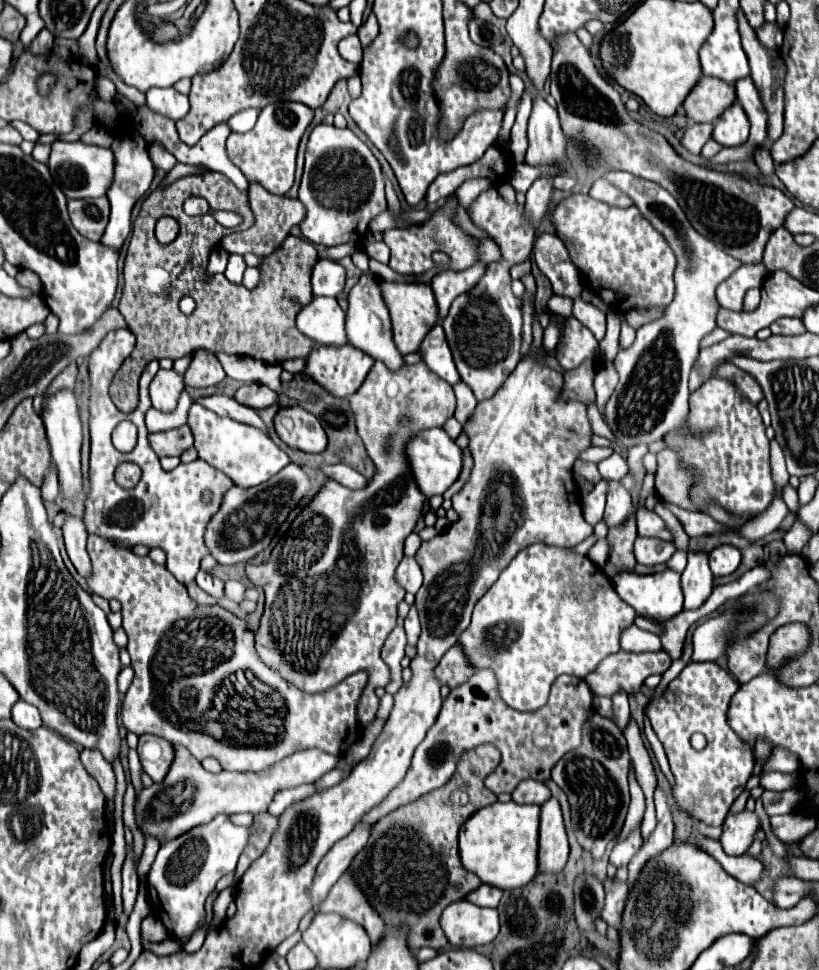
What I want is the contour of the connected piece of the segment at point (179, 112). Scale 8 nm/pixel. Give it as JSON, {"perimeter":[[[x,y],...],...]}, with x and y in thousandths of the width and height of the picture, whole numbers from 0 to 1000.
{"perimeter":[[[182,91],[177,107],[209,124],[219,124],[231,115],[231,101],[214,91]]]}

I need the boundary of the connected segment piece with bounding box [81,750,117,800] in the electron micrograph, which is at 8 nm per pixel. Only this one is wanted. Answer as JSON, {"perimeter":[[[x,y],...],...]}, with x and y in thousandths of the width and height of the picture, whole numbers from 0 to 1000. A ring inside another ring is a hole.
{"perimeter":[[[99,773],[99,786],[109,794],[109,798],[121,806],[128,823],[140,823],[140,796],[136,788],[116,773]]]}

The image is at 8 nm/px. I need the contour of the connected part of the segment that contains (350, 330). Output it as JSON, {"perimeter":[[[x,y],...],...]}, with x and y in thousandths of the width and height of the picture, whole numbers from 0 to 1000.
{"perimeter":[[[443,282],[441,289],[429,297],[426,301],[426,318],[424,318],[424,346],[426,355],[433,359],[441,359],[458,371],[465,371],[475,381],[487,381],[495,377],[492,365],[485,361],[480,353],[480,338],[477,338],[477,326],[475,318],[465,305],[463,289],[453,282]]]}

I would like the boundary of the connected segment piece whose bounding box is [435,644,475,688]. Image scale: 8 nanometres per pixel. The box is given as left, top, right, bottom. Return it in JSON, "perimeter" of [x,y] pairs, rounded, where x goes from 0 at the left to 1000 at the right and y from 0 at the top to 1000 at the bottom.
{"perimeter":[[[556,664],[531,687],[531,699],[536,701],[538,707],[548,707],[548,709],[565,705],[573,697],[578,697],[578,693],[580,691],[573,689],[573,682],[568,680],[568,676],[563,676],[560,664]]]}

